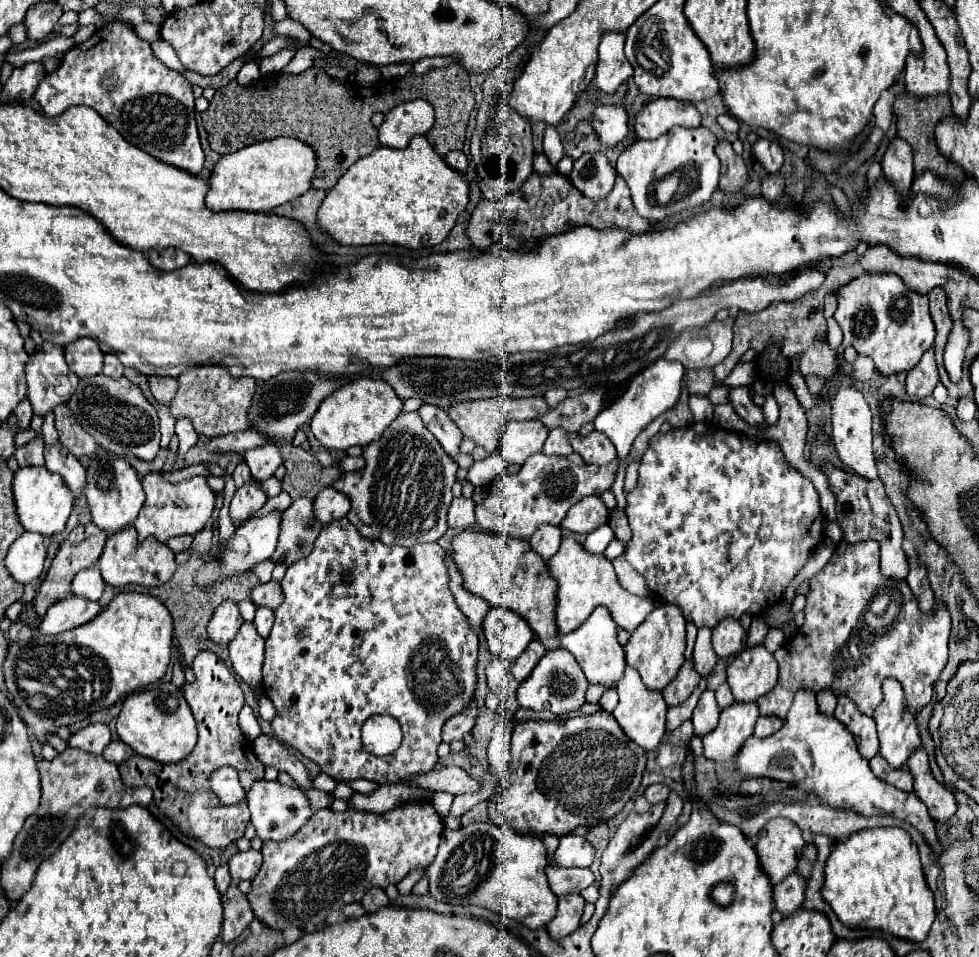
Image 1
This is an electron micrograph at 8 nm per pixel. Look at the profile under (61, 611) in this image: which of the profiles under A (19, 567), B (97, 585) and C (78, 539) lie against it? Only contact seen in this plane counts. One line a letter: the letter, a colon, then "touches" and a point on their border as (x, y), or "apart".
A: apart
B: touches (84, 597)
C: touches (55, 602)

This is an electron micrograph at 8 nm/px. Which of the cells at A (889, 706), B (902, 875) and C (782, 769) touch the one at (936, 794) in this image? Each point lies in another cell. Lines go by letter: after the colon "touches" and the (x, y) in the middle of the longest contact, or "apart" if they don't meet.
A: touches (910, 754)
B: apart
C: touches (925, 806)

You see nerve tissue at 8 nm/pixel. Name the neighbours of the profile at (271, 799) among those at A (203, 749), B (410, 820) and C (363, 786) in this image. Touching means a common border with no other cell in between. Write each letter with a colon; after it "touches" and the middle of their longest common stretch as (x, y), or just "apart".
A: touches (248, 810)
B: touches (292, 835)
C: apart

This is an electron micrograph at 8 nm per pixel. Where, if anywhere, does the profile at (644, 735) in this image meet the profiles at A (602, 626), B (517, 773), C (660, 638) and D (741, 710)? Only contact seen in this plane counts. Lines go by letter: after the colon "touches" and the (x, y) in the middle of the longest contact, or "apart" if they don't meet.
A: touches (622, 676)
B: touches (628, 737)
C: touches (642, 679)
D: apart

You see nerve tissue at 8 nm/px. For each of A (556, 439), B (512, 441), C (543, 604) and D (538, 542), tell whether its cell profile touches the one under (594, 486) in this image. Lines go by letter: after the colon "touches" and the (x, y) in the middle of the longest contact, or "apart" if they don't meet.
A: touches (556, 455)
B: touches (529, 456)
C: touches (504, 535)
D: touches (540, 525)

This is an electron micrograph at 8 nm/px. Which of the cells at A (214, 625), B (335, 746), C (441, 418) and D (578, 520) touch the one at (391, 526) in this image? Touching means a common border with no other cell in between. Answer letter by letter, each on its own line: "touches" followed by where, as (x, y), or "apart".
A: apart
B: touches (383, 542)
C: touches (434, 435)
D: apart

